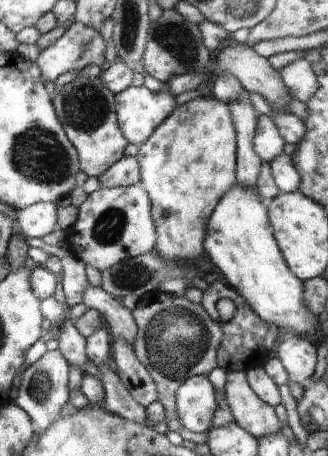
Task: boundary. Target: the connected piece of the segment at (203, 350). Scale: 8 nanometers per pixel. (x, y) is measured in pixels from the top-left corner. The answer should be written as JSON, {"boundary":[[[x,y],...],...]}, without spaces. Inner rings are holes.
{"boundary":[[[159,289],[143,295],[132,314],[137,324],[137,335],[132,343],[135,355],[155,382],[158,400],[164,407],[165,423],[170,431],[180,432],[184,427],[177,413],[177,389],[190,377],[209,375],[218,366],[217,349],[223,339],[221,325],[209,317],[202,303],[193,303],[185,296]]]}

